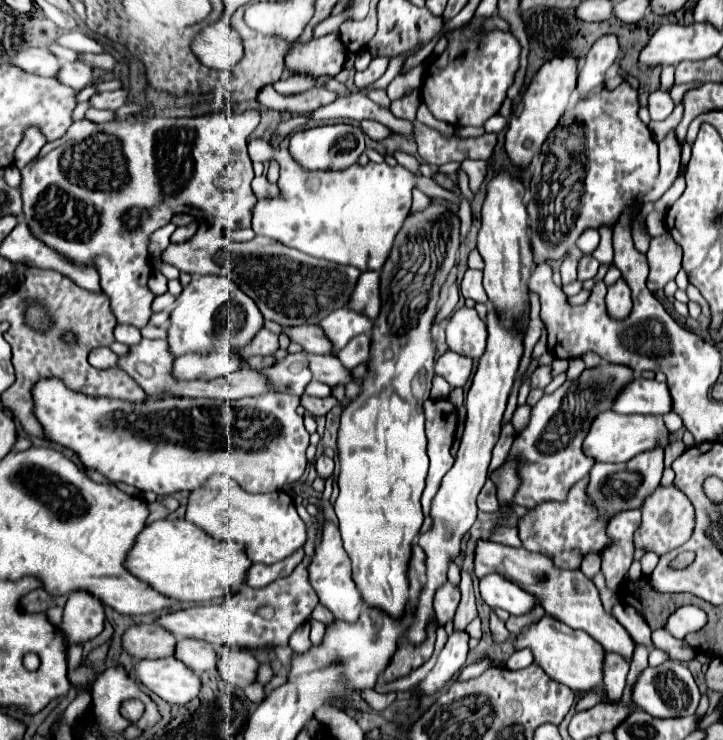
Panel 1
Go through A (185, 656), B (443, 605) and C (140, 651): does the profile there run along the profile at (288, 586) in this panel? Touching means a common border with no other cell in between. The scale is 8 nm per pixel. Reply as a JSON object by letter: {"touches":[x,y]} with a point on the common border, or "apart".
{"A":{"touches":[197,639]},"B":"apart","C":{"touches":[164,628]}}

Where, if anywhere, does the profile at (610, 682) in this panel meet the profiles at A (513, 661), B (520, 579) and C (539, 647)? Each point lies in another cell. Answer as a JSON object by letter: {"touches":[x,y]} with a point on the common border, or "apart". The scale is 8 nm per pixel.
{"A":"apart","B":{"touches":[618,653]},"C":{"touches":[602,669]}}

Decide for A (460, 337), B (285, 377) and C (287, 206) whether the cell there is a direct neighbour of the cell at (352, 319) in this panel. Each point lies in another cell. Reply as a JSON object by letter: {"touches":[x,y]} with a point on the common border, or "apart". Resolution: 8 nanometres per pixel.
{"A":"apart","B":"apart","C":{"touches":[360,313]}}

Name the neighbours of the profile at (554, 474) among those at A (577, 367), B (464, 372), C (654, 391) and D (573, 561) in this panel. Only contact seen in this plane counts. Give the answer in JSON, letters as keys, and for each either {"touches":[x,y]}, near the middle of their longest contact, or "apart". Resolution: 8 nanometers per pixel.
{"A":{"touches":[577,378]},"B":"apart","C":{"touches":[620,392]},"D":"apart"}

